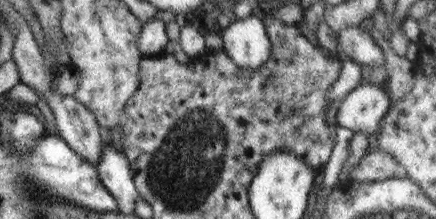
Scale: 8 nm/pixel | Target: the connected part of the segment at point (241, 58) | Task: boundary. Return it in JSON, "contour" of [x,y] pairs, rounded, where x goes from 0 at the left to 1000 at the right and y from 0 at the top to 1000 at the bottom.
{"contour":[[[583,73],[544,87],[507,151],[516,242],[557,320],[589,320],[619,265],[622,192],[601,91]]]}

